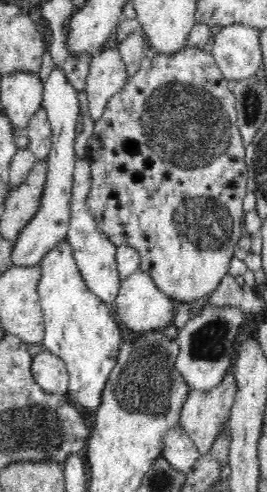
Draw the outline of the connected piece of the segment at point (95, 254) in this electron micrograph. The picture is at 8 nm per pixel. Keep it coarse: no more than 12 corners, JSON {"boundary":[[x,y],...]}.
{"boundary":[[77,159],[66,239],[86,285],[113,307],[117,246],[86,199],[89,162]]}

